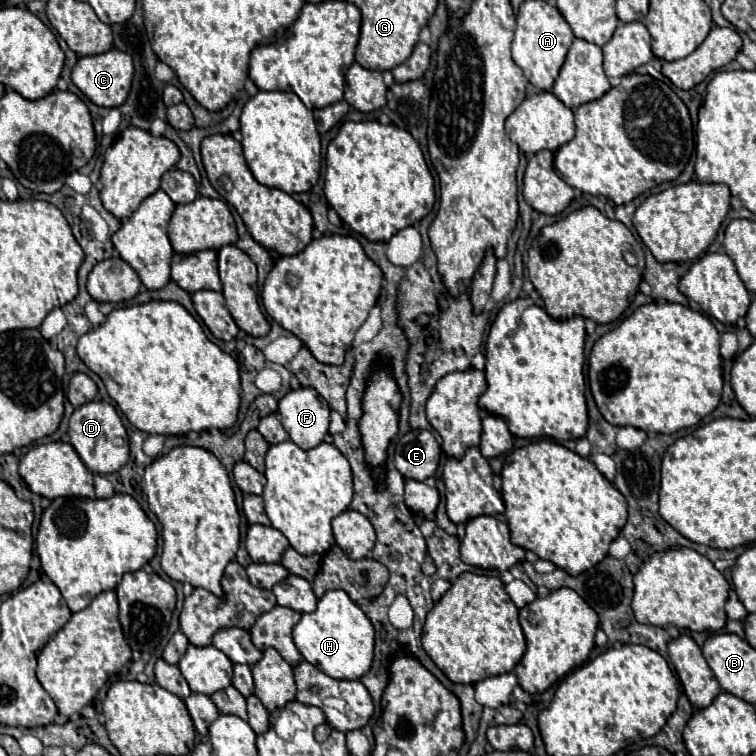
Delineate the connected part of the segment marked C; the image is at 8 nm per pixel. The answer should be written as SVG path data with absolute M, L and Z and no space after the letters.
M110 50L110 52L98 54L98 56L80 58L78 64L72 70L72 82L96 106L102 106L102 108L118 108L128 98L128 92L130 92L130 86L132 86L132 74L134 74L132 58L128 54L124 54L124 52L120 52L120 50Z

